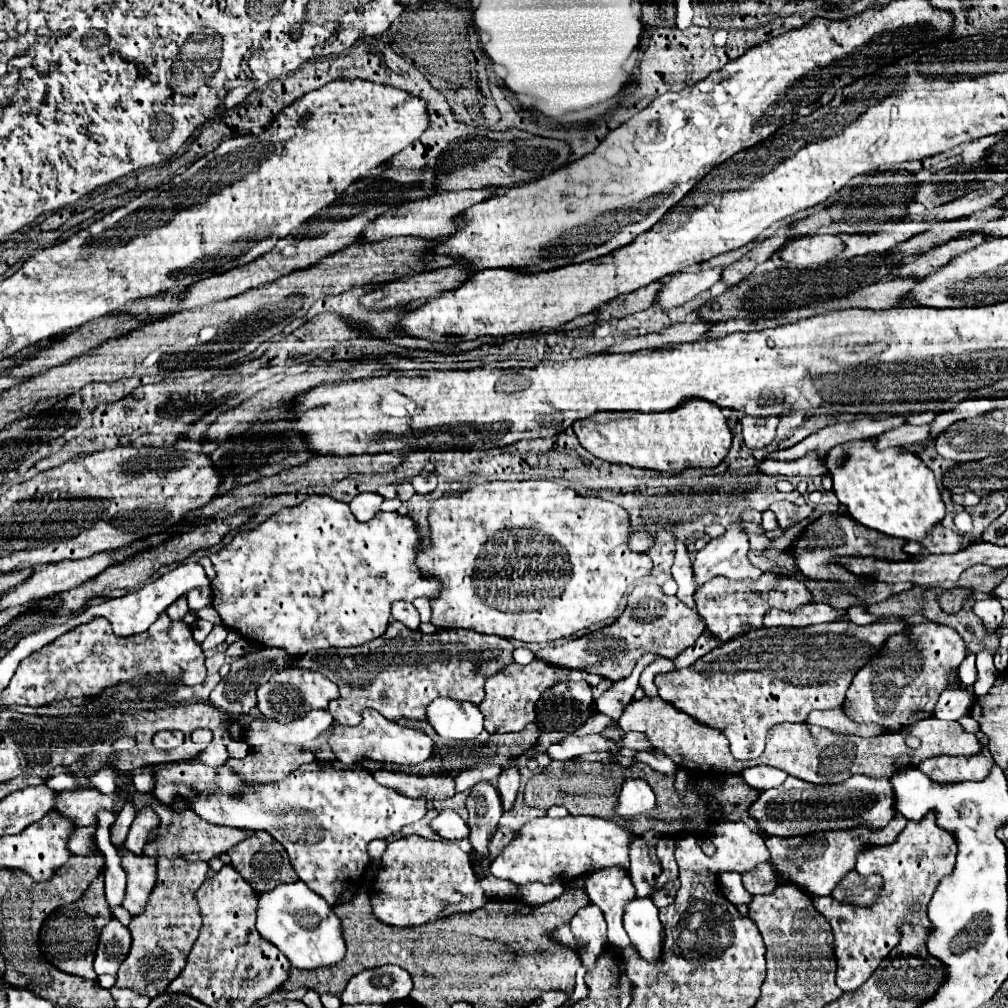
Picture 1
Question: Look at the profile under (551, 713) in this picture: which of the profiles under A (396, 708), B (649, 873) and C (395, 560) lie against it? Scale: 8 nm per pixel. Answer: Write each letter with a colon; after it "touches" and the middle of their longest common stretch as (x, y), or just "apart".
A: apart
B: apart
C: apart

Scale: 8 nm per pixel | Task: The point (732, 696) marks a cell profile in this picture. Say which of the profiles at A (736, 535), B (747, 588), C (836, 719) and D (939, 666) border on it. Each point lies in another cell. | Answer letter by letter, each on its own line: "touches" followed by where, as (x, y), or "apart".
A: apart
B: touches (742, 634)
C: touches (821, 709)
D: touches (870, 661)

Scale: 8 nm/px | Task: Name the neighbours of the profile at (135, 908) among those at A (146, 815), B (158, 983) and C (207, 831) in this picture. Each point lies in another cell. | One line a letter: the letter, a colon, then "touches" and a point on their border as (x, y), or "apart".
A: touches (131, 850)
B: touches (151, 891)
C: touches (149, 855)

